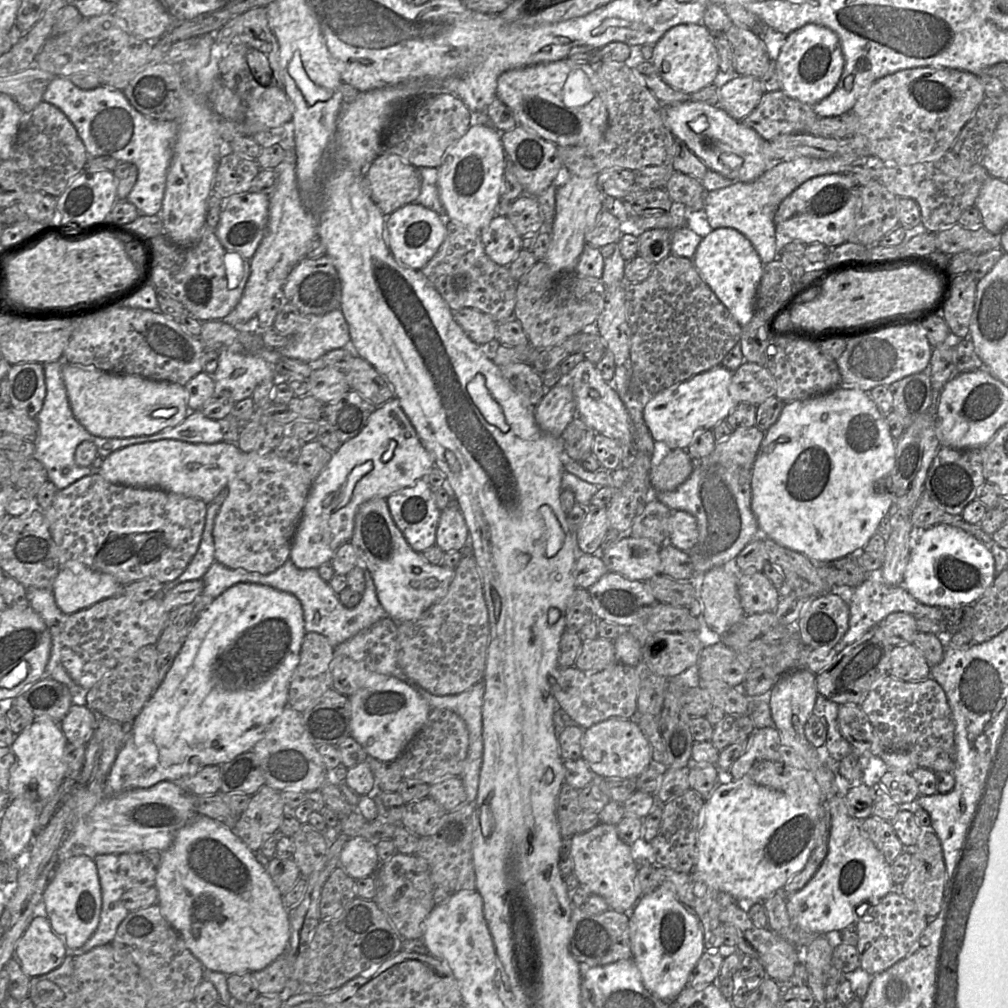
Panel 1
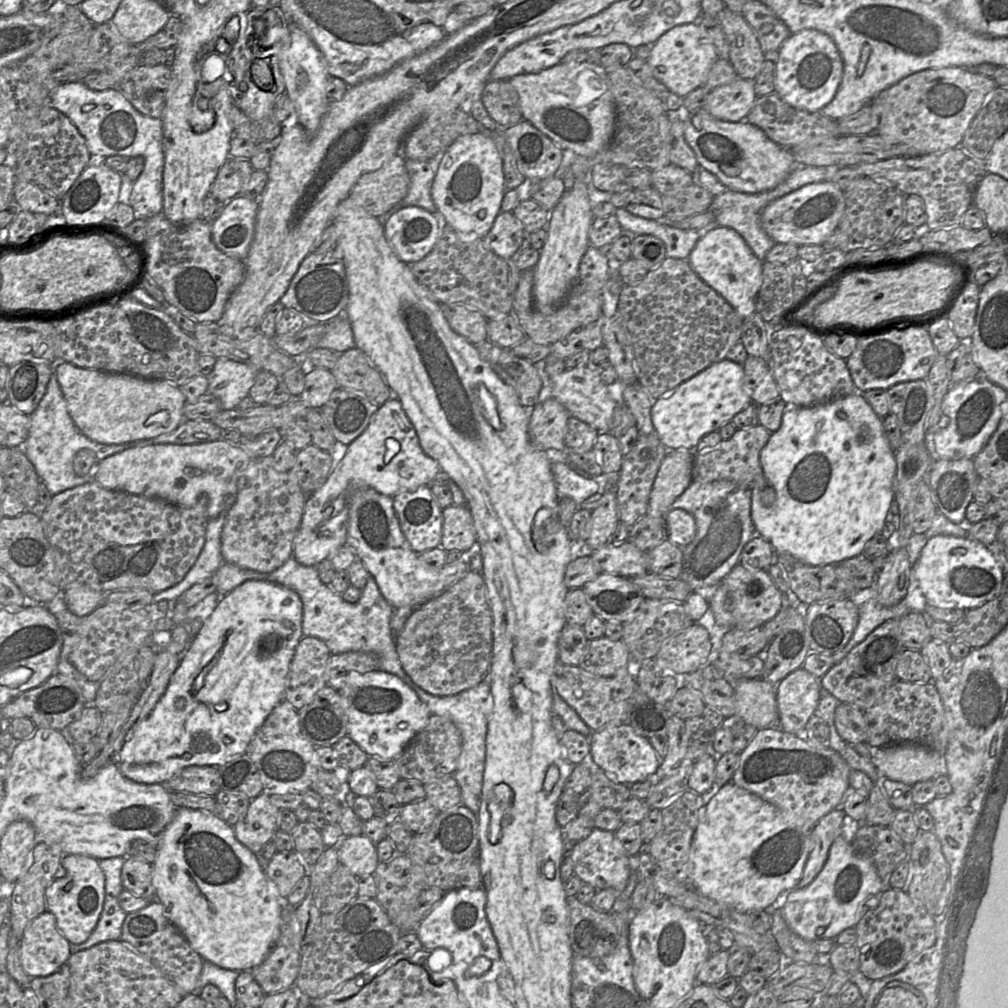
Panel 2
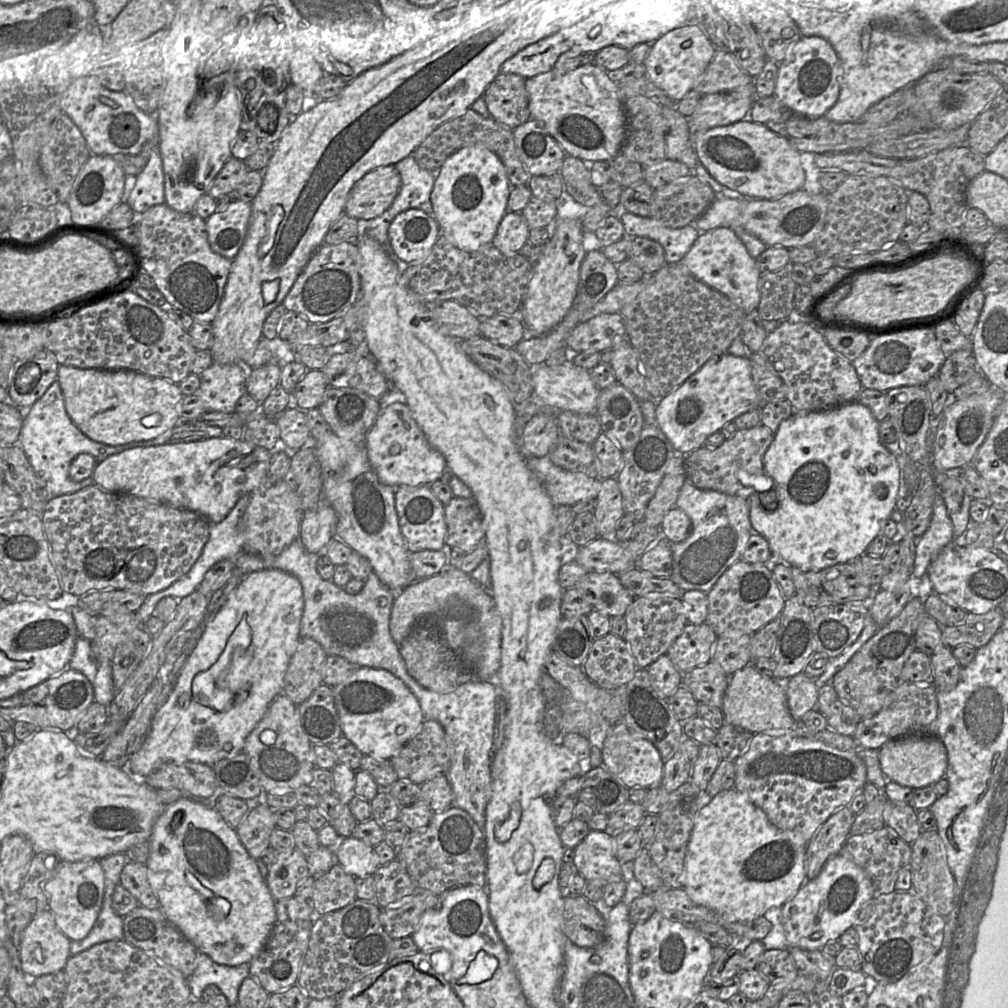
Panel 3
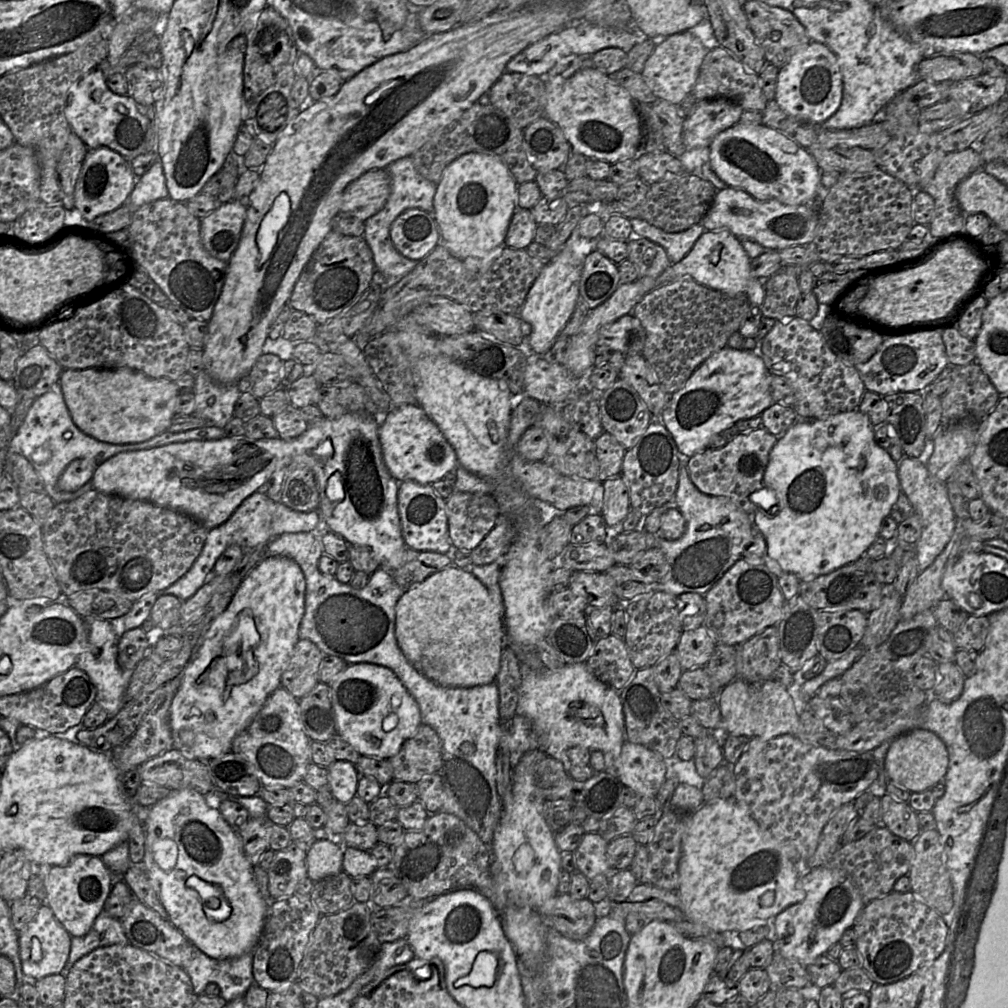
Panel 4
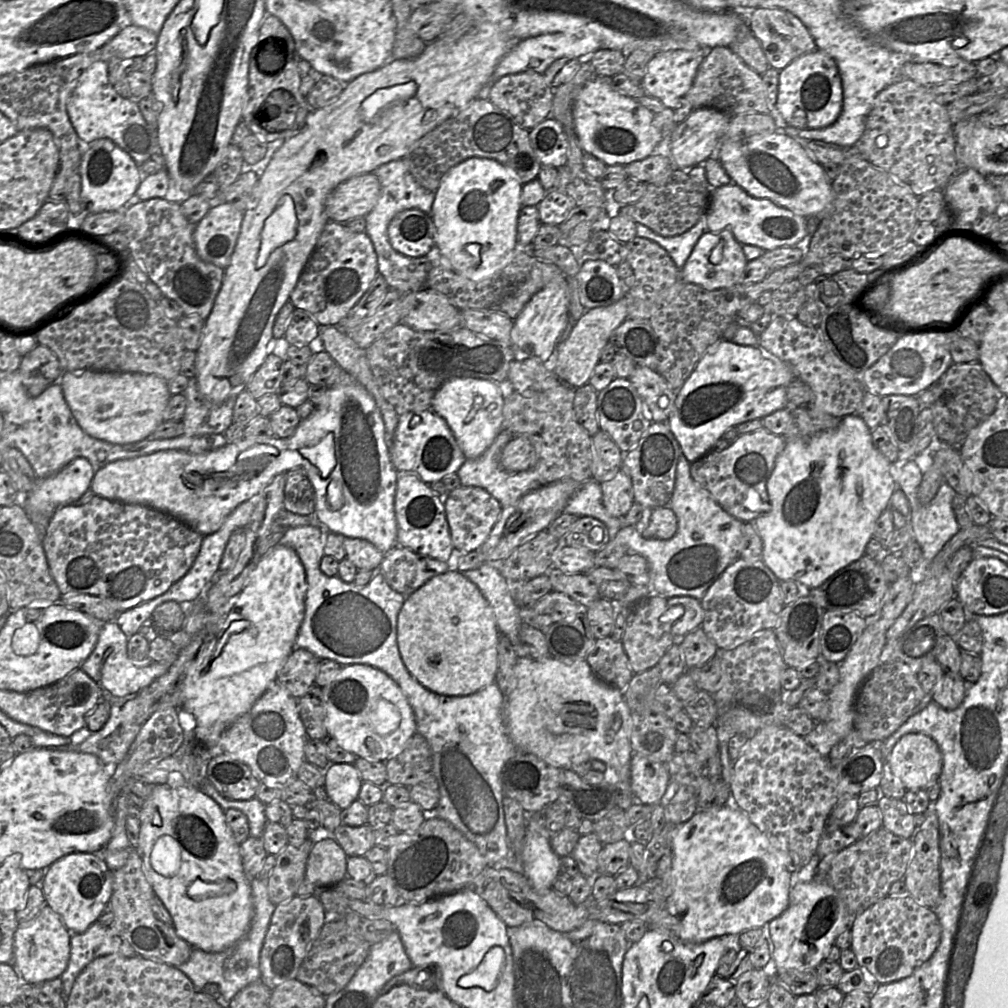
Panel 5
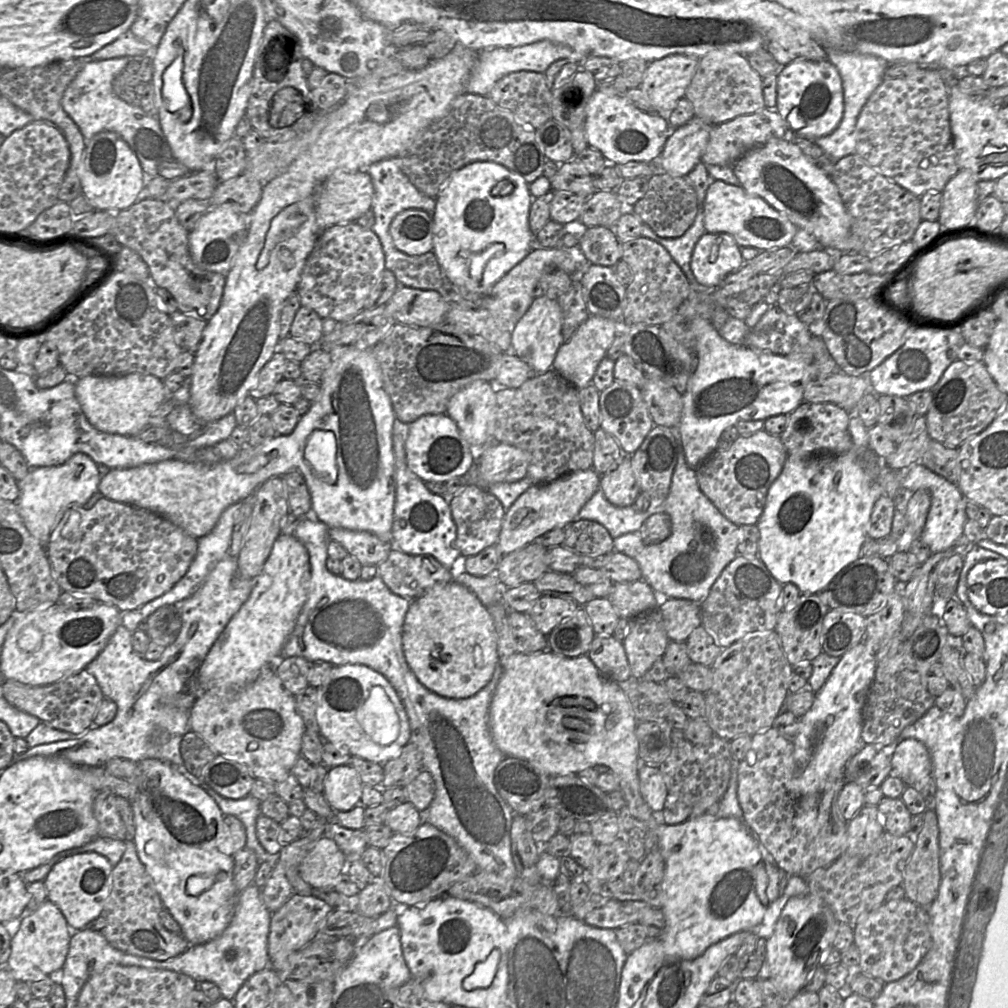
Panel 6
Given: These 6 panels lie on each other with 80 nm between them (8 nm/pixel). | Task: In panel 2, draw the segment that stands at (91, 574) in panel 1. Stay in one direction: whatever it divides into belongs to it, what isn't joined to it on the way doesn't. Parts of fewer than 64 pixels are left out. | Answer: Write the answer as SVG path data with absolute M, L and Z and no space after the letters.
M72 582L62 591L68 609L79 617L84 617L106 602L106 593L97 591L85 583Z

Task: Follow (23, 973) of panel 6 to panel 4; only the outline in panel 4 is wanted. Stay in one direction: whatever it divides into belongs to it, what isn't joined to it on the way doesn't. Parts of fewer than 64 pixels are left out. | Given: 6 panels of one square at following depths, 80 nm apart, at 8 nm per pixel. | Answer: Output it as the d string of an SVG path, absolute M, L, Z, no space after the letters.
M42 904L36 916L18 933L19 956L27 982L62 973L70 953L71 936L57 921L52 910Z

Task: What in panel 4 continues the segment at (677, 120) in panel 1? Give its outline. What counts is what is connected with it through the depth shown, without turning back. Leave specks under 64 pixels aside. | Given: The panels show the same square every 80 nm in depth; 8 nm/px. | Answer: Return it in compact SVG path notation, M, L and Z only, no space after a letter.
M737 123L717 134L708 148L709 163L717 176L727 186L742 189L759 201L777 200L785 205L810 204L819 194L821 170L809 150L771 127Z

